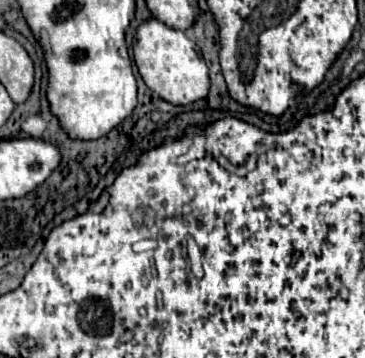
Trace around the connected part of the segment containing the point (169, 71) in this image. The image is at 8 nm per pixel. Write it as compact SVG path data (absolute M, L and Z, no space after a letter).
M150 19L138 27L134 37L134 63L148 89L172 105L190 105L208 97L210 77L198 45L184 31L174 31L158 19Z

